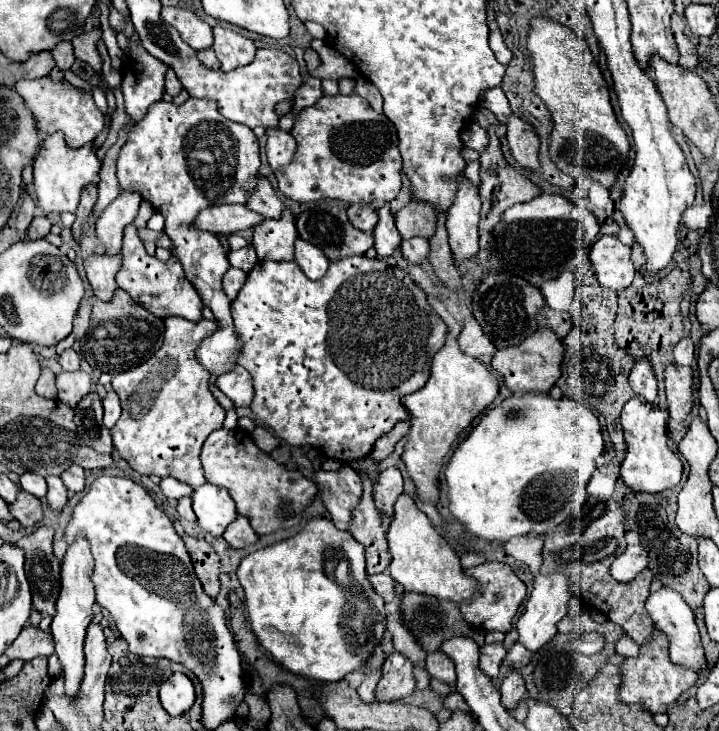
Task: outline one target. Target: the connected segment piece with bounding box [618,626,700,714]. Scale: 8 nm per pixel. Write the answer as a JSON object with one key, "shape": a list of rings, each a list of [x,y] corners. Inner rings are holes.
{"shape":[[[656,626],[652,630],[652,638],[646,644],[640,644],[638,656],[624,658],[620,664],[620,694],[618,700],[624,704],[642,704],[646,712],[650,714],[666,714],[666,708],[674,704],[682,692],[686,692],[692,684],[698,682],[700,672],[696,668],[688,668],[682,664],[674,664],[668,652],[670,640],[664,632],[660,632]]]}

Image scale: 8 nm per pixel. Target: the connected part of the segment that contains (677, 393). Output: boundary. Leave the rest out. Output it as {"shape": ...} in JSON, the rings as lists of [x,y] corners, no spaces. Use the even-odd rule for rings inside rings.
{"shape":[[[672,364],[664,372],[670,418],[684,422],[694,408],[694,374],[690,366]]]}

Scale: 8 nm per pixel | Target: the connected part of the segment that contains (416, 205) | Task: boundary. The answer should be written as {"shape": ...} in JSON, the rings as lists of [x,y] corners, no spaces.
{"shape":[[[412,200],[396,214],[396,228],[404,240],[414,236],[430,238],[436,230],[436,214],[432,206]]]}

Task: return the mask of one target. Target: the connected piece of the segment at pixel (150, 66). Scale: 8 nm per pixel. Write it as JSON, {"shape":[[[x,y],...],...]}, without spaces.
{"shape":[[[110,8],[110,26],[112,26],[112,30],[122,32],[130,41],[128,48],[132,48],[132,50],[130,50],[130,56],[128,56],[124,68],[122,68],[122,84],[120,84],[120,90],[124,94],[124,110],[126,110],[126,114],[134,122],[138,122],[138,120],[144,118],[144,114],[146,114],[146,110],[148,110],[150,104],[162,100],[162,94],[164,94],[164,74],[166,74],[168,66],[164,62],[152,58],[144,50],[138,34],[134,30],[132,22],[130,22],[130,18],[124,16],[124,14],[120,14],[116,8]]]}

